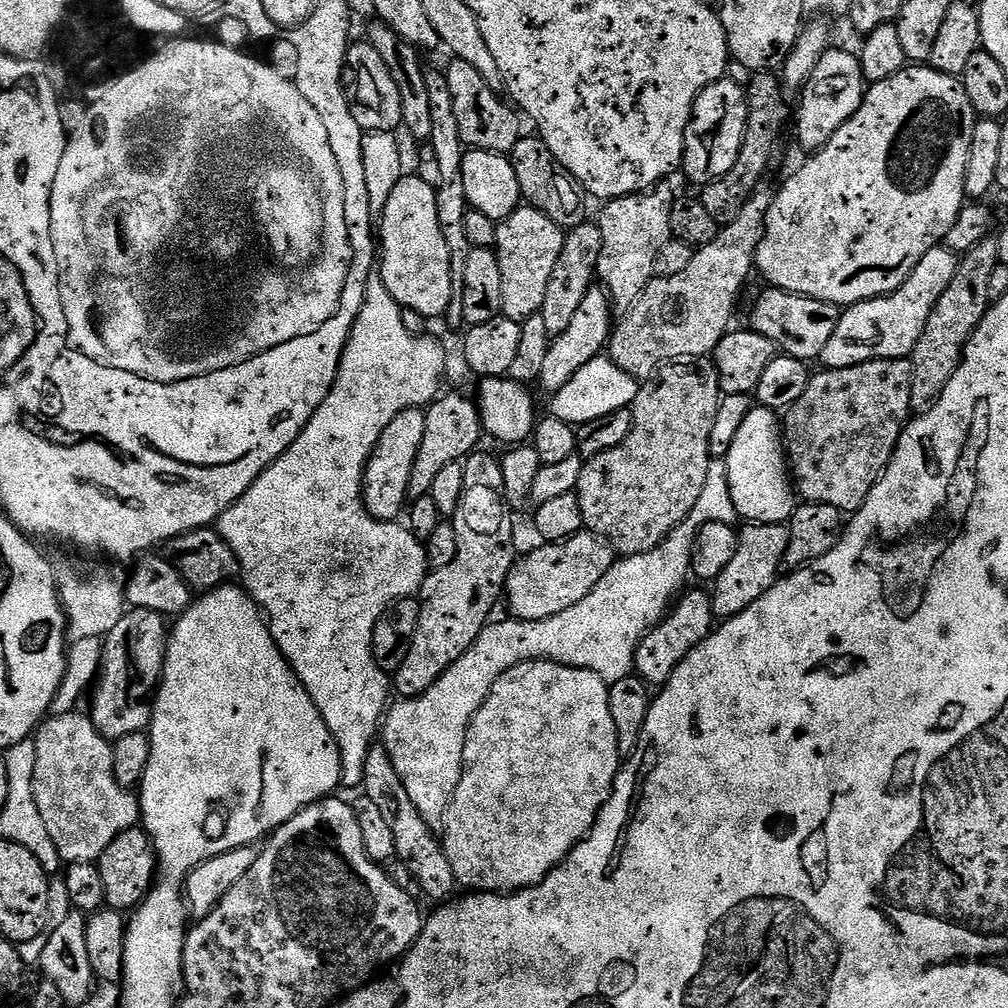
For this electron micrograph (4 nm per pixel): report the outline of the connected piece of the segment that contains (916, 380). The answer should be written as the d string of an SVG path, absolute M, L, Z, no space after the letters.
M989 238L978 242L974 250L963 253L956 265L954 279L942 298L930 310L930 318L926 322L926 330L918 338L911 354L912 361L912 410L923 414L935 404L936 399L946 390L946 382L954 378L954 370L958 370L960 359L964 357L964 347L974 334L974 330L982 322L990 307L990 278L1000 264L998 239Z

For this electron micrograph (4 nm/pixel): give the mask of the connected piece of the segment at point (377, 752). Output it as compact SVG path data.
M373 746L370 754L366 754L362 792L370 798L370 802L378 805L382 819L390 826L394 834L396 860L404 863L405 870L416 879L417 886L430 899L435 902L447 901L458 888L450 858L446 858L441 837L424 821L422 814L418 814L418 806L410 802L410 794L406 786L402 786L402 778L398 778L398 770L394 770L394 762L383 746Z

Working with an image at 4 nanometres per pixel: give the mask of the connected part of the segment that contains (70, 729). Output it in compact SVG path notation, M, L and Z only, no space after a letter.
M77 710L61 716L49 715L34 733L36 741L36 749L34 750L34 802L38 802L38 814L42 814L42 823L46 826L46 834L50 834L50 842L54 842L60 859L65 865L77 864L78 862L96 864L100 859L100 855L110 846L110 842L114 842L114 838L118 838L118 834L137 827L142 820L139 799L129 789L118 786L118 778L114 778L112 744L102 734L98 734L91 715L84 713L83 716L82 713L83 711Z

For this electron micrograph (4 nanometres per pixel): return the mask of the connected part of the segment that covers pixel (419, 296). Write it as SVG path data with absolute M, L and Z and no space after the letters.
M405 174L390 193L386 210L378 217L378 256L380 281L401 308L409 308L429 318L443 317L447 313L452 301L452 251L446 246L446 238L442 238L442 226L438 226L436 189L426 186L420 176Z

